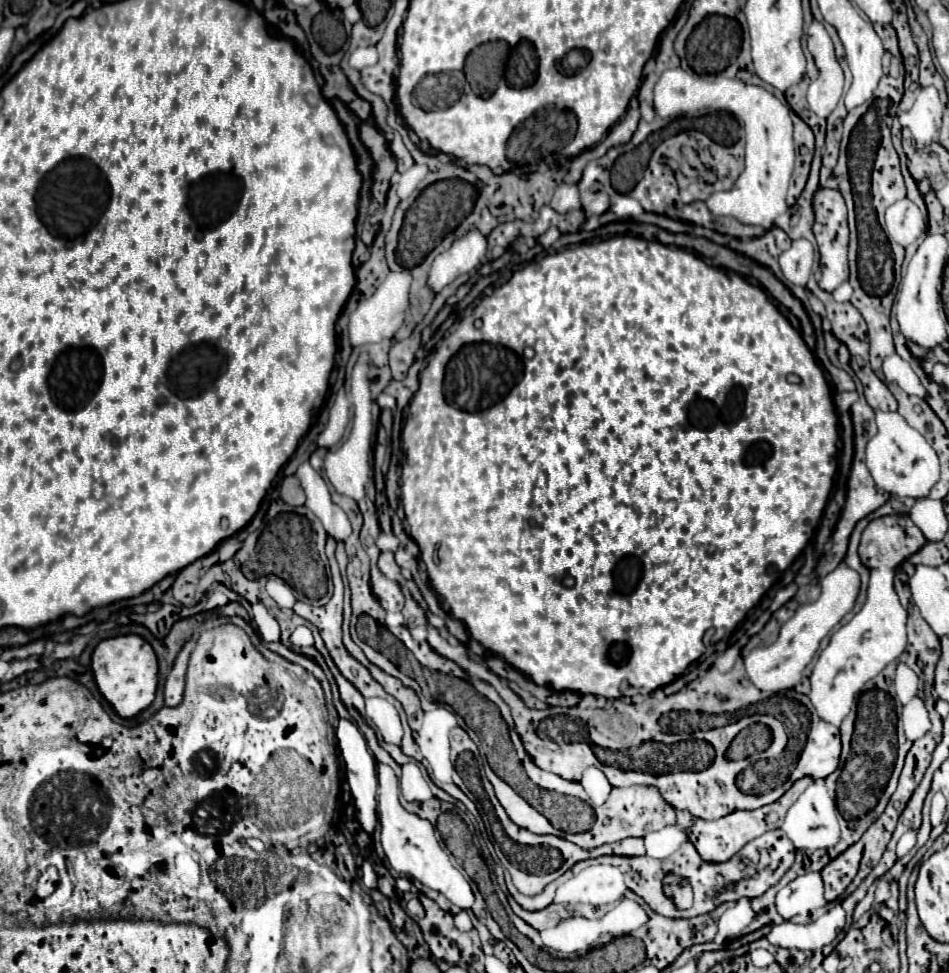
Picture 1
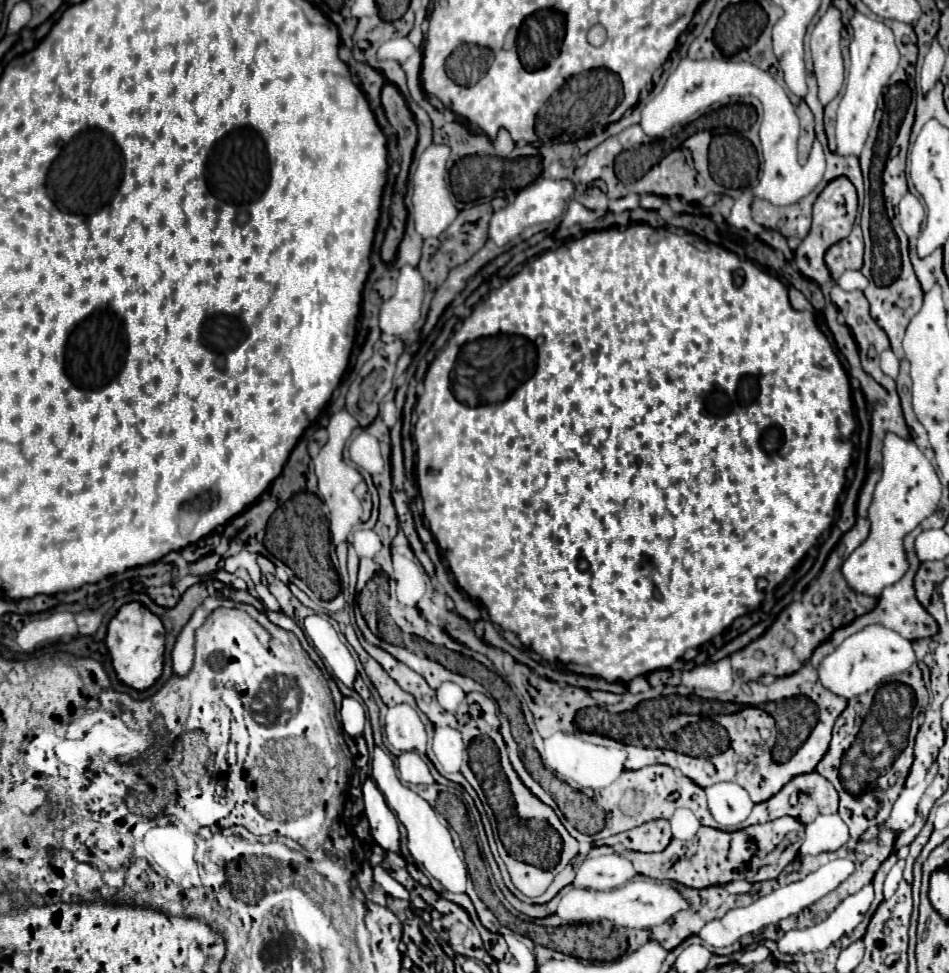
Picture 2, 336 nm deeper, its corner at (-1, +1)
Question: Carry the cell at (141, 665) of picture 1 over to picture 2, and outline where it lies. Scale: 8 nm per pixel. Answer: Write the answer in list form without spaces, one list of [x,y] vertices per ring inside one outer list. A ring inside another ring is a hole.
[[[128,602],[118,610],[118,614],[108,624],[106,646],[112,658],[112,666],[124,684],[136,690],[144,690],[156,682],[164,664],[164,634],[162,620],[144,604]]]

